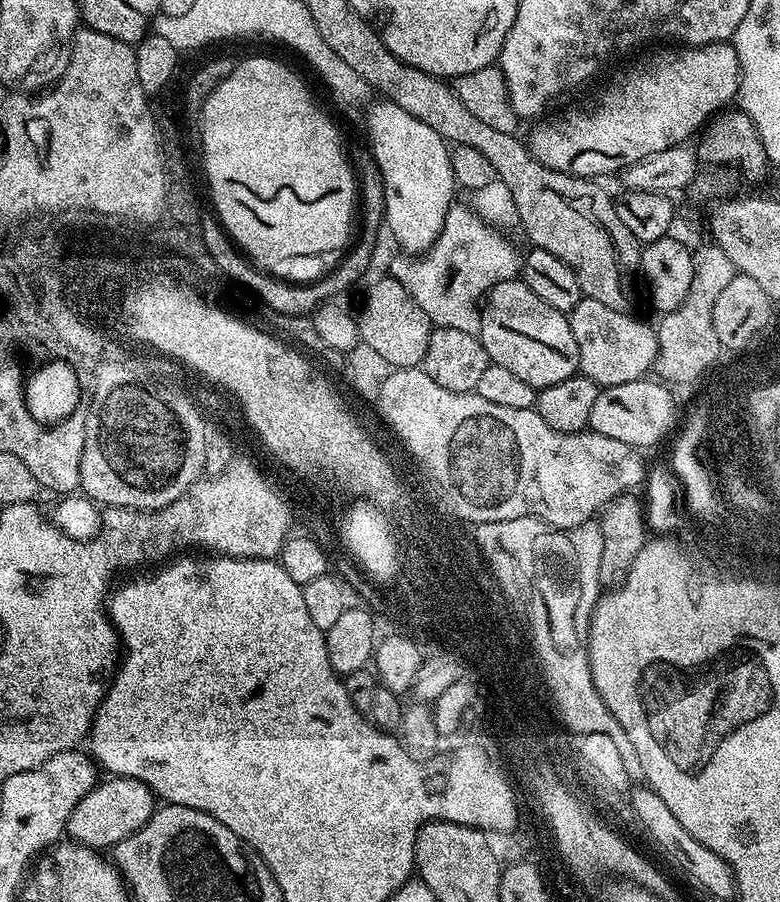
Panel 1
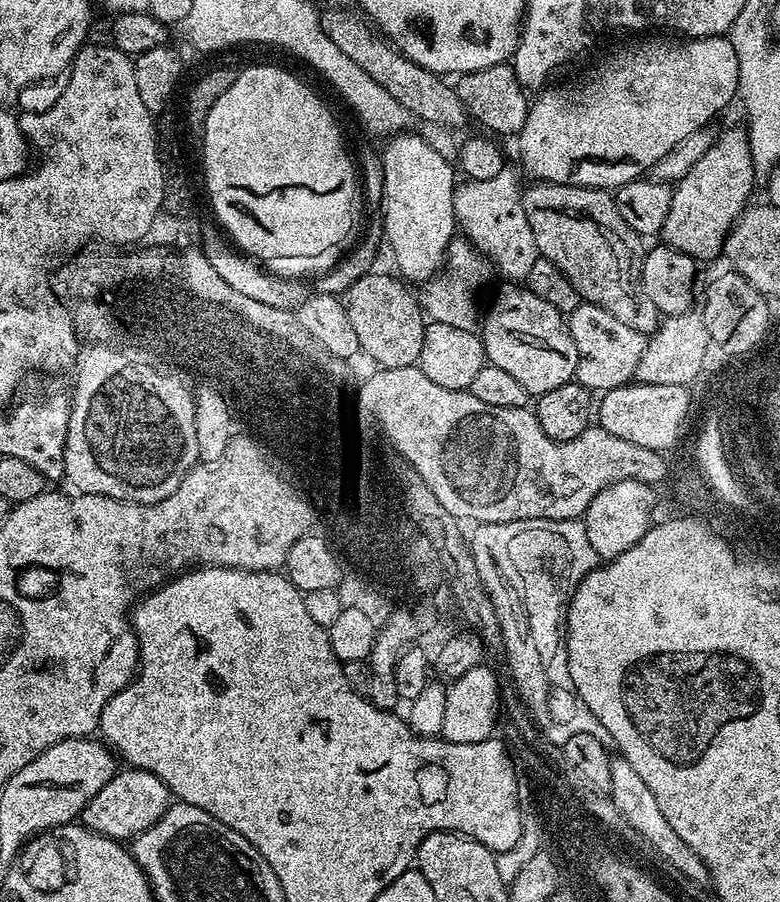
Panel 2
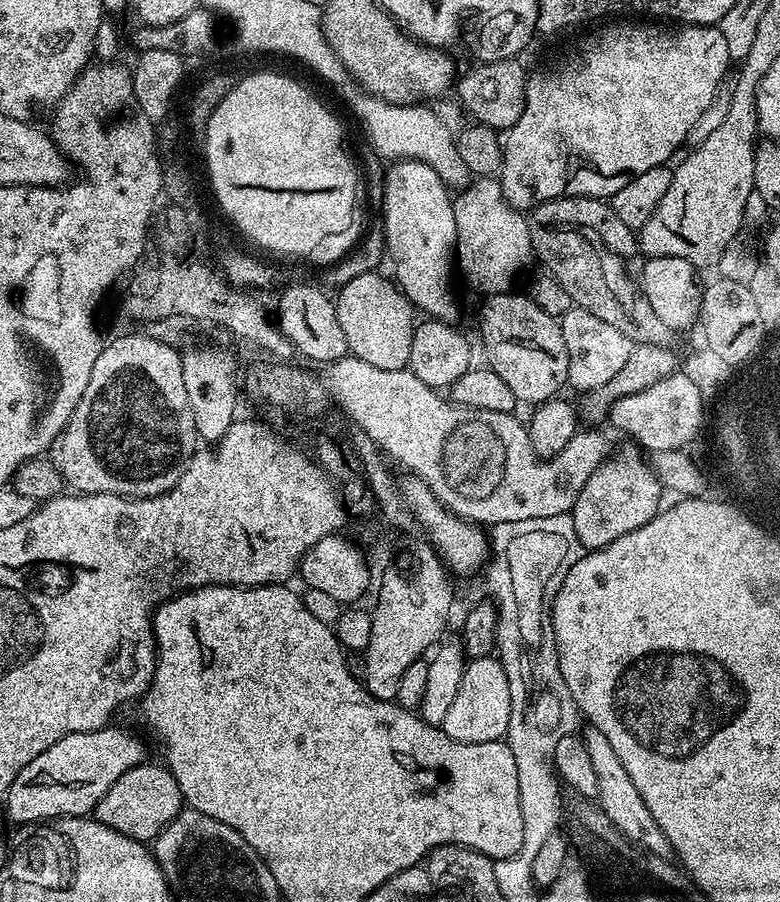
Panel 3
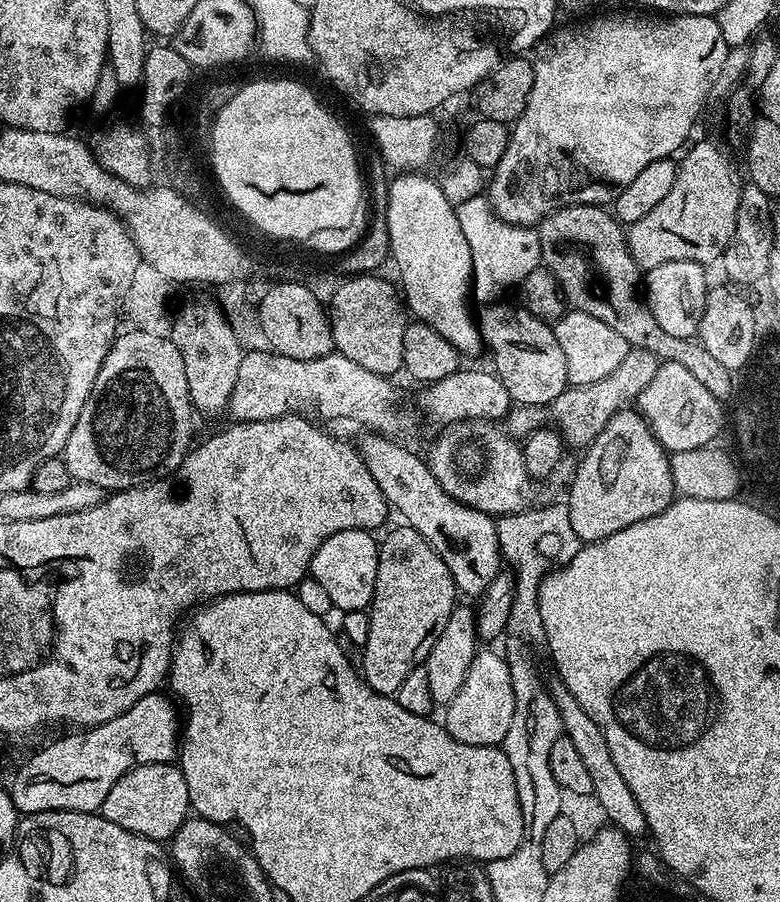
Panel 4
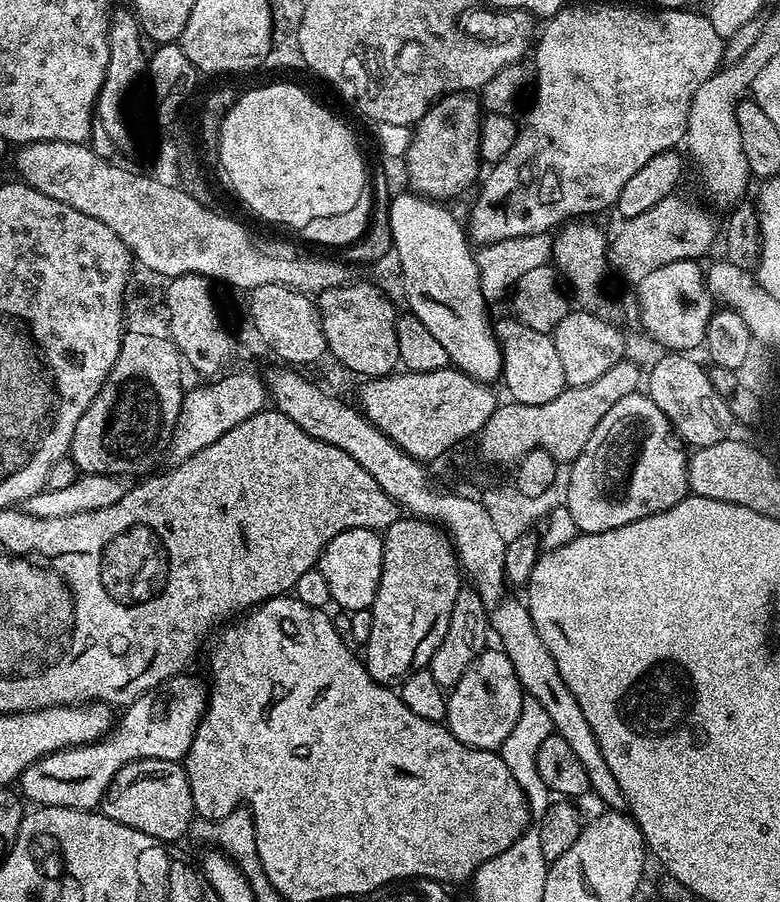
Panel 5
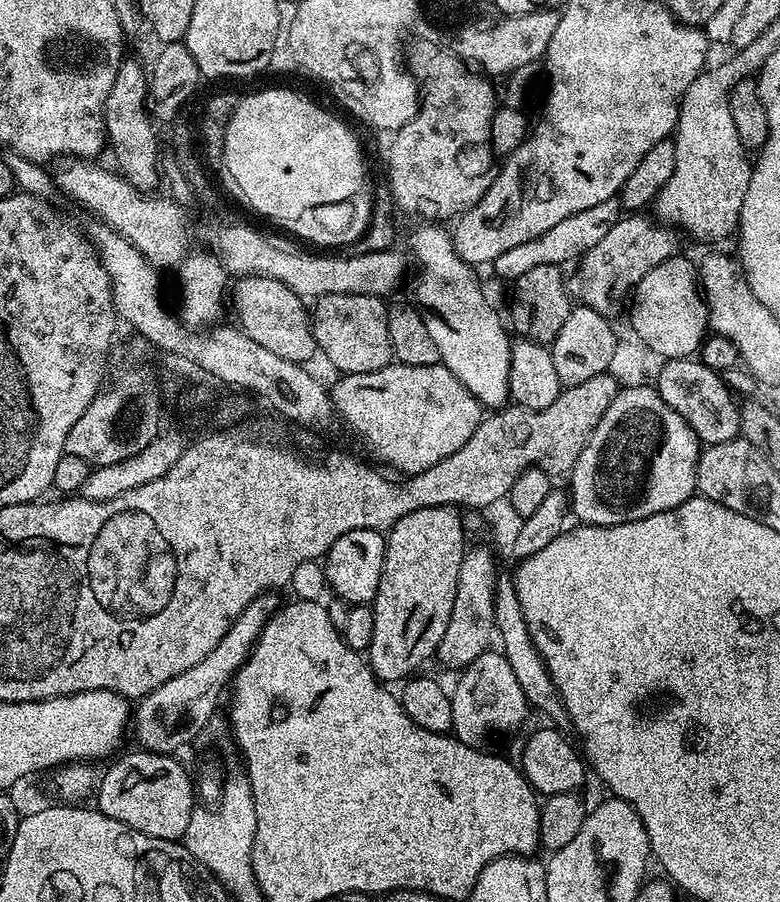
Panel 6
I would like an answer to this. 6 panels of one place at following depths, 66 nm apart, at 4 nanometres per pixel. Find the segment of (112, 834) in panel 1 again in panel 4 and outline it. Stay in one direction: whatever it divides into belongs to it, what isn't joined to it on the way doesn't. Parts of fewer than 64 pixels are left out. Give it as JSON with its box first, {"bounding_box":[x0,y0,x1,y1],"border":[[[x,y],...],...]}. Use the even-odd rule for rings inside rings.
{"bounding_box":[100,763,190,842],"border":[[[175,763],[147,764],[132,768],[106,794],[100,812],[110,822],[122,826],[139,836],[150,838],[154,842],[171,841],[172,835],[183,826],[190,816],[186,778]]]}

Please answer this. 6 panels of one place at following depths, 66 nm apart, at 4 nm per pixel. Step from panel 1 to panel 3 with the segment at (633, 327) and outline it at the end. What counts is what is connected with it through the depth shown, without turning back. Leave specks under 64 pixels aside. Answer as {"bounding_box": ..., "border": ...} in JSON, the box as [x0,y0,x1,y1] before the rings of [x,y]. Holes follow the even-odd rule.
{"bounding_box":[559,306,634,394],"border":[[[573,306],[564,316],[559,317],[562,336],[566,338],[566,348],[570,358],[568,367],[567,387],[577,388],[580,394],[587,394],[606,386],[610,378],[626,366],[630,359],[630,354],[634,347],[634,342],[622,334],[622,330],[617,330],[615,326],[610,326],[610,322],[602,322],[602,318],[590,314],[590,310],[582,310]]]}

